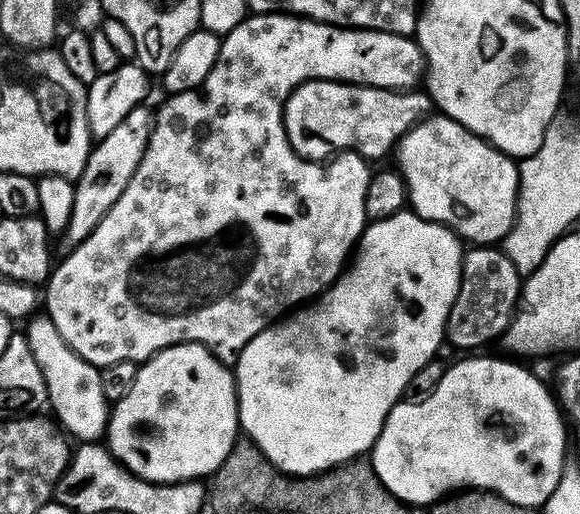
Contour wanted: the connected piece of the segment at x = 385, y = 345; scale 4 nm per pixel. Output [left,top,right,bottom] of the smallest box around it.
[233,216,464,476]

